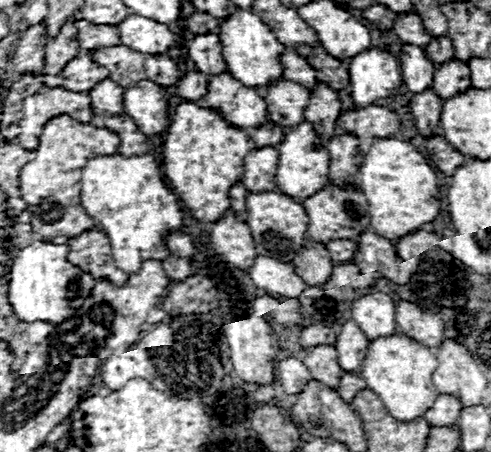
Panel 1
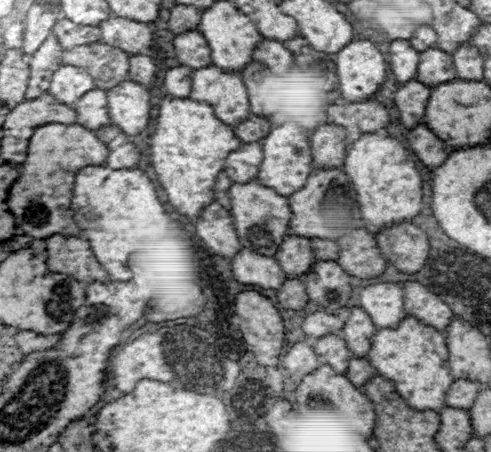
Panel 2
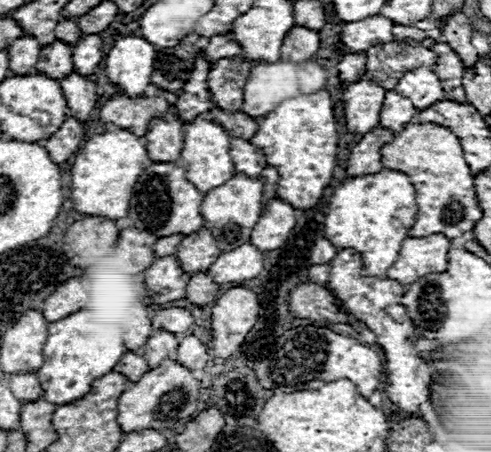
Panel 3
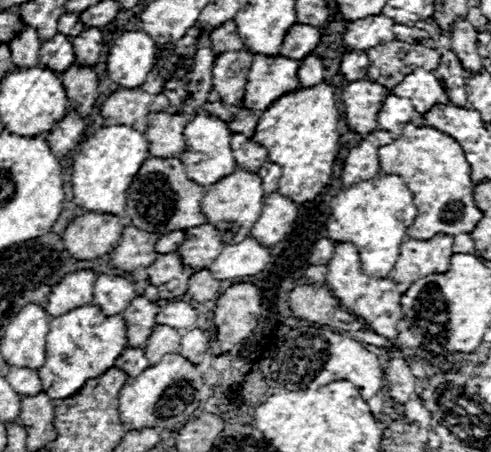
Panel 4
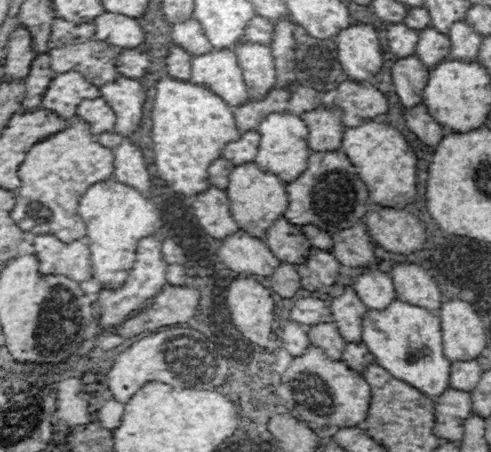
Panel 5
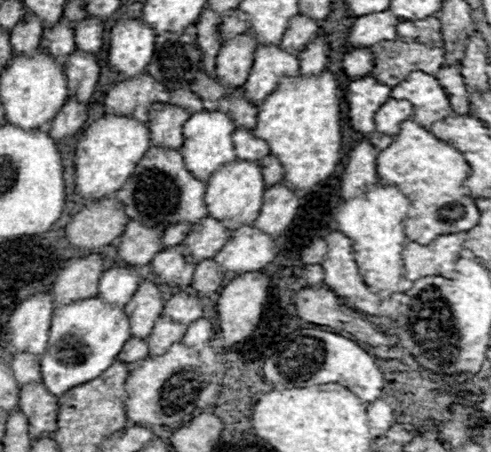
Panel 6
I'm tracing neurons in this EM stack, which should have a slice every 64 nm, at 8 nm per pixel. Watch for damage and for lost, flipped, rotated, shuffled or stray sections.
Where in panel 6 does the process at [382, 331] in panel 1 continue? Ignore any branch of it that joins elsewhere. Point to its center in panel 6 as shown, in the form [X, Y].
[119, 284]

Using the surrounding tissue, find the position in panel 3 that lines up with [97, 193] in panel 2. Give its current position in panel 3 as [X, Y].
[393, 193]

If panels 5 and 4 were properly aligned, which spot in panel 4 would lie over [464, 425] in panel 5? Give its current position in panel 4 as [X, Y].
[26, 425]

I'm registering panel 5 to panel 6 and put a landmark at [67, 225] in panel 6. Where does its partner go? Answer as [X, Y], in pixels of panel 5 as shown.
[423, 225]

